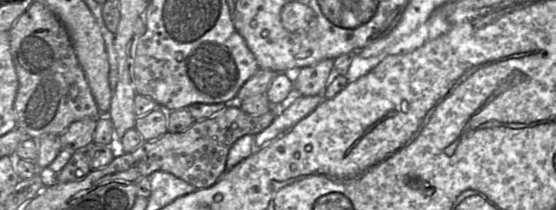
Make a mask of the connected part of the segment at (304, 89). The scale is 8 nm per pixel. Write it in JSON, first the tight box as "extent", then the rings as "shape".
{"extent":[294,59,333,96],"shape":[[[324,59],[314,65],[303,67],[294,83],[294,88],[301,96],[315,96],[322,94],[333,72],[333,59]]]}

